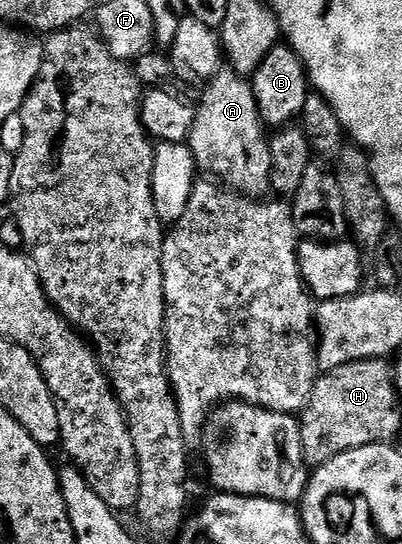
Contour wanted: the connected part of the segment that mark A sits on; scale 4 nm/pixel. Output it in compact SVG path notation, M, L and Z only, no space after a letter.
M220 70L204 88L207 89L195 109L189 141L196 169L200 173L208 172L211 175L208 177L244 196L266 197L272 191L273 154L250 79L234 70Z

